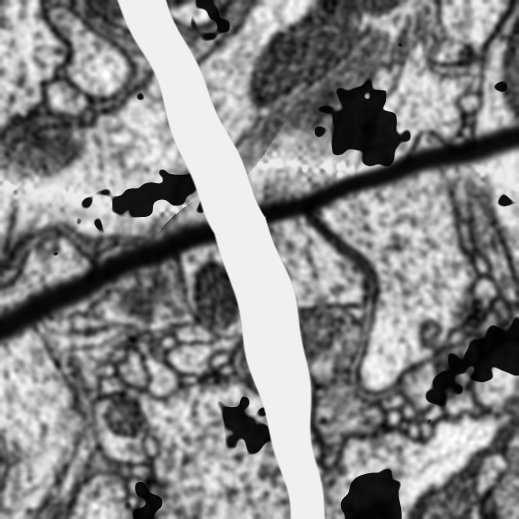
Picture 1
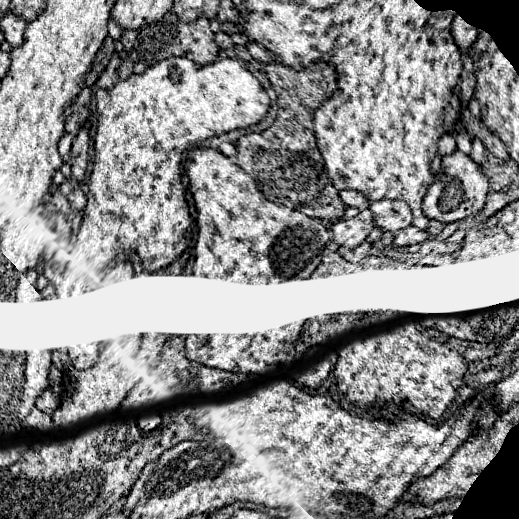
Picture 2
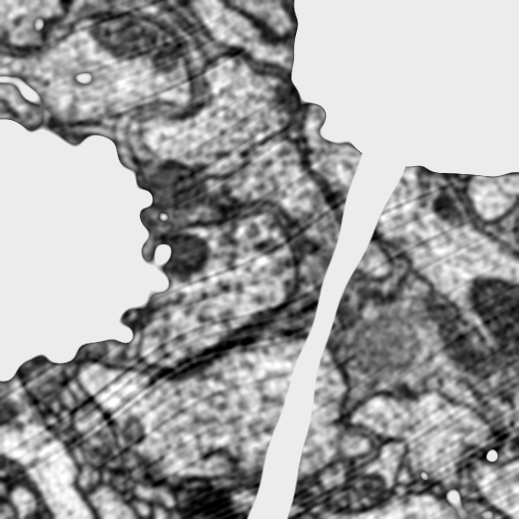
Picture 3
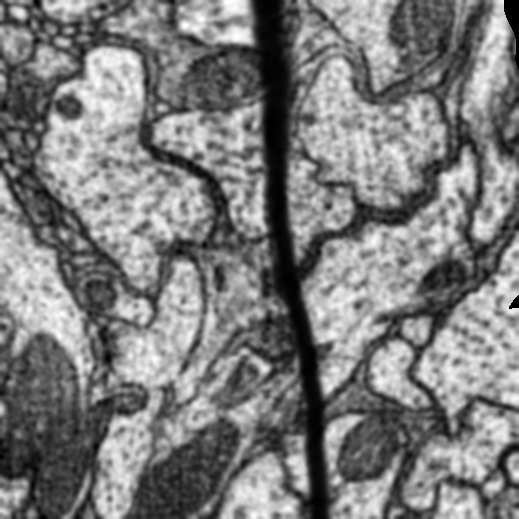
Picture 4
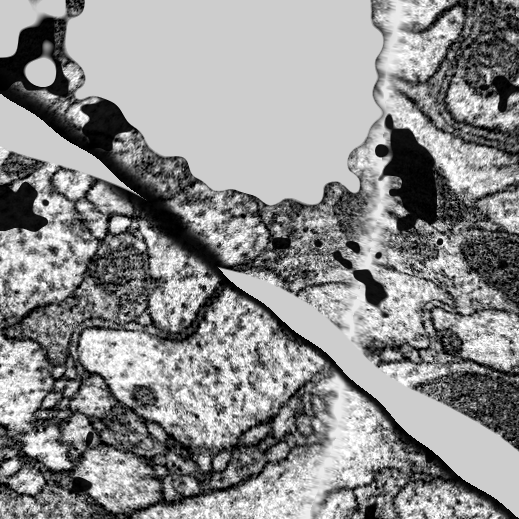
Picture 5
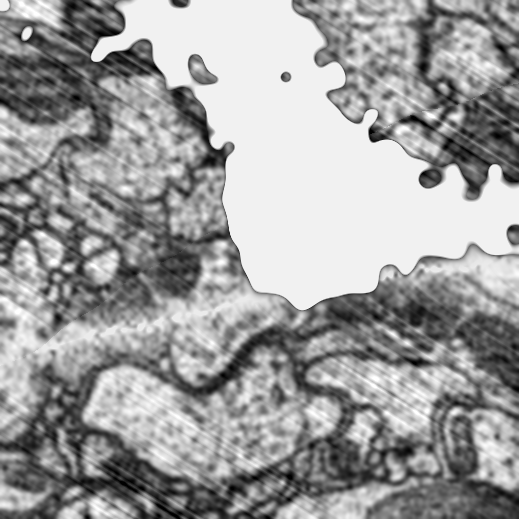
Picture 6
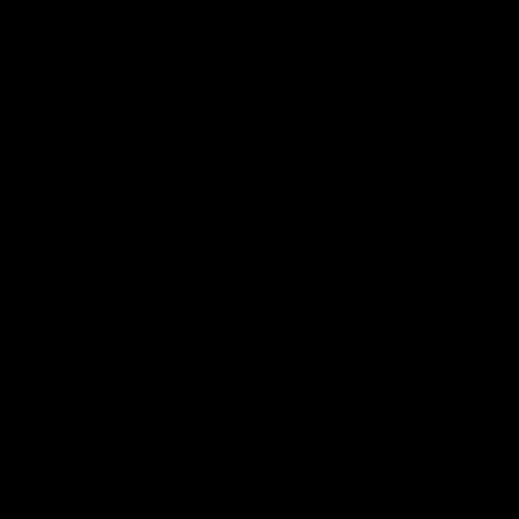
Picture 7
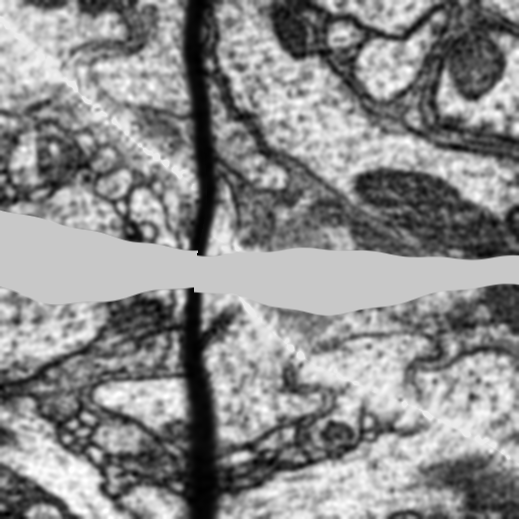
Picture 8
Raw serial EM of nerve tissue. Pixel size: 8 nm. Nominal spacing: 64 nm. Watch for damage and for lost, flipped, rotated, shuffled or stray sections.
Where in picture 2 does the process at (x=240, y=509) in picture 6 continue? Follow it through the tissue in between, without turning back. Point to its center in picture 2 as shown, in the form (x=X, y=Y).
(x=79, y=153)

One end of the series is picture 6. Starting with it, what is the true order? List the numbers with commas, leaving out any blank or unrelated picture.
6, 2, 4, 5, 1, 8, 3

